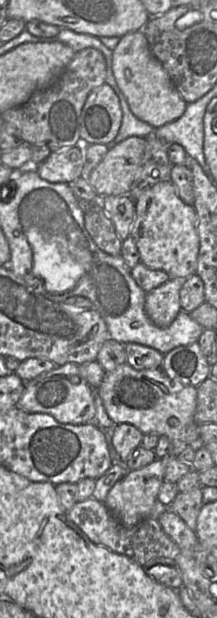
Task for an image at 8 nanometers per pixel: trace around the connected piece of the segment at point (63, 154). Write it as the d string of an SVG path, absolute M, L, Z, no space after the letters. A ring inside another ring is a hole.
M77 146L52 151L38 165L37 173L51 183L70 183L83 176L84 158Z

